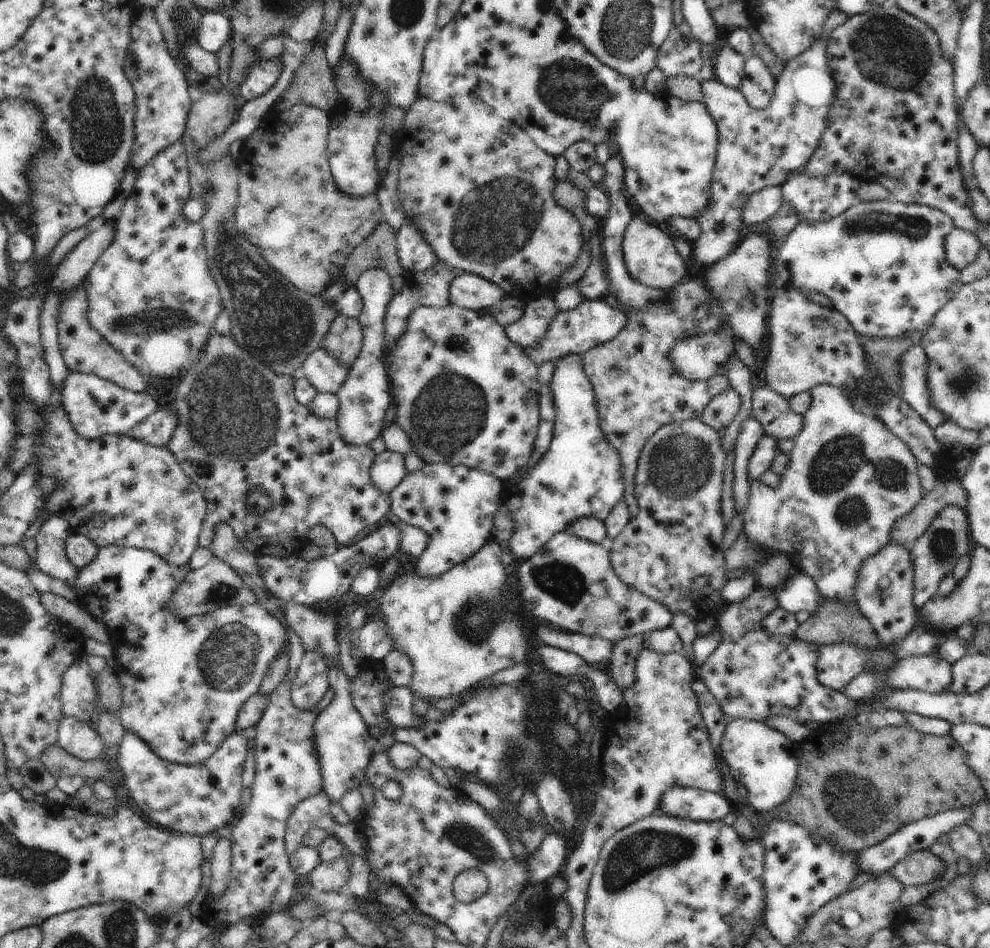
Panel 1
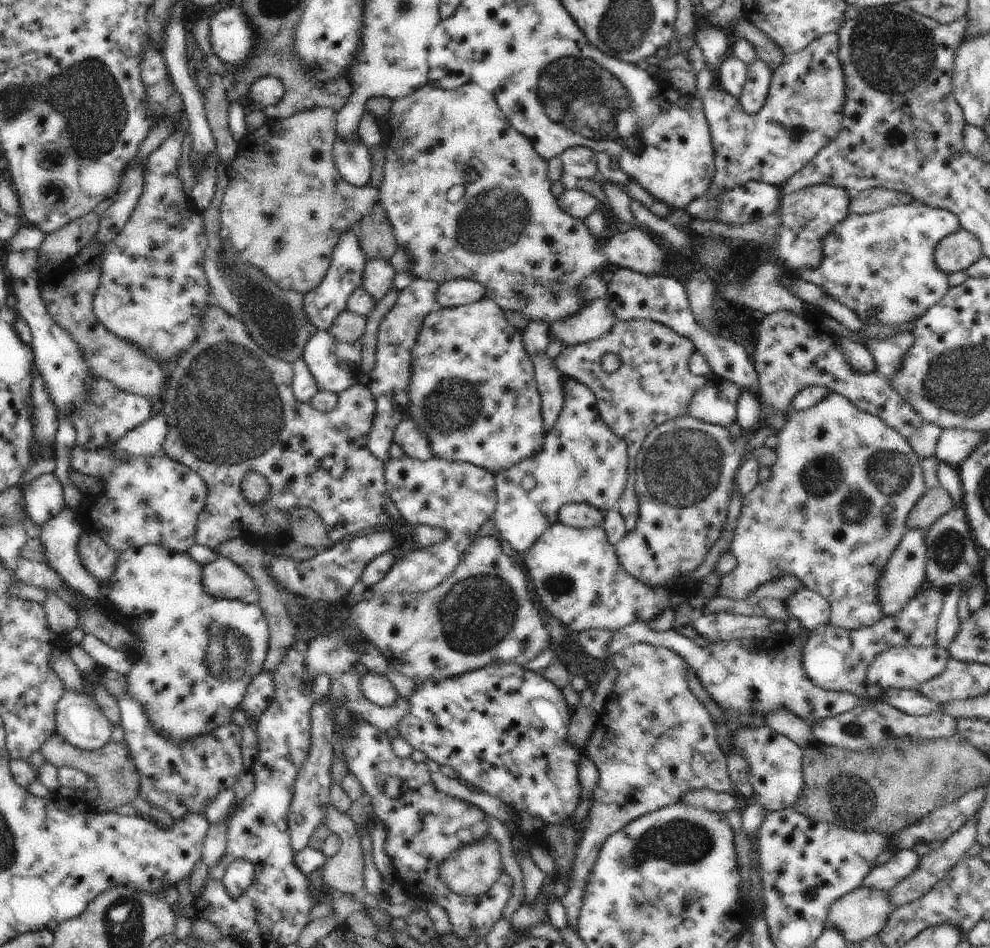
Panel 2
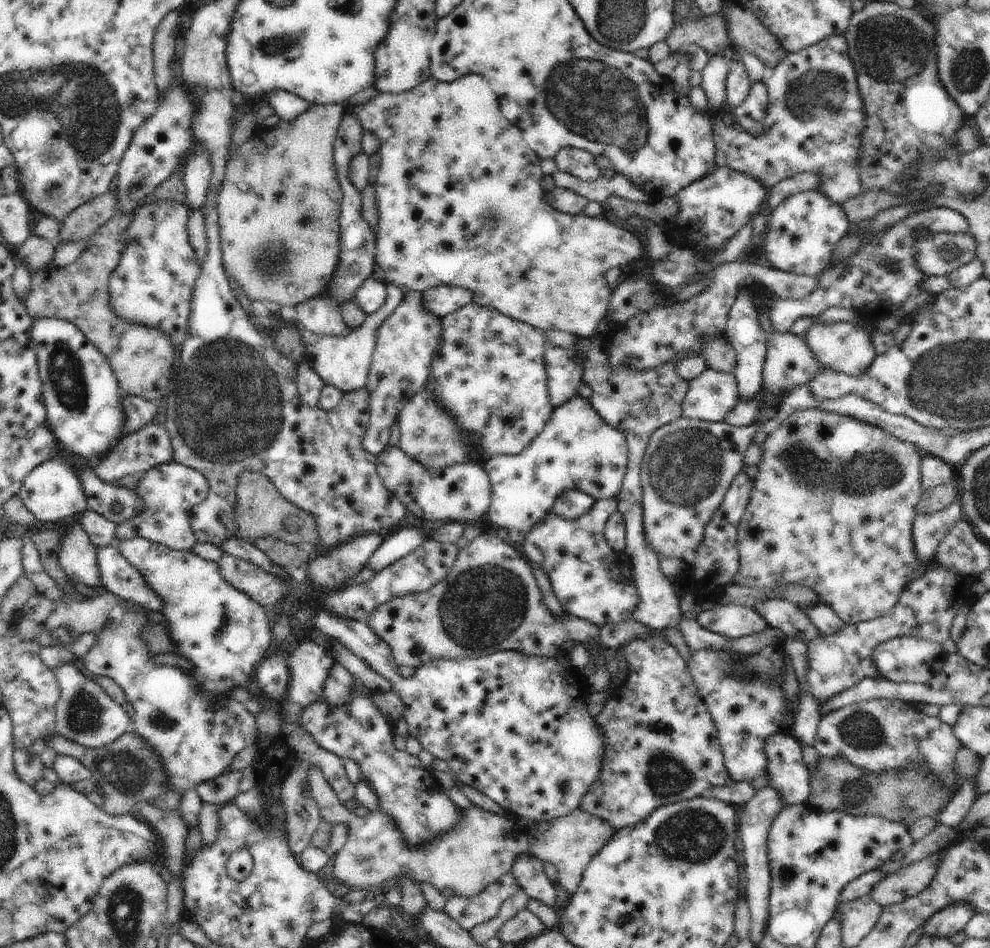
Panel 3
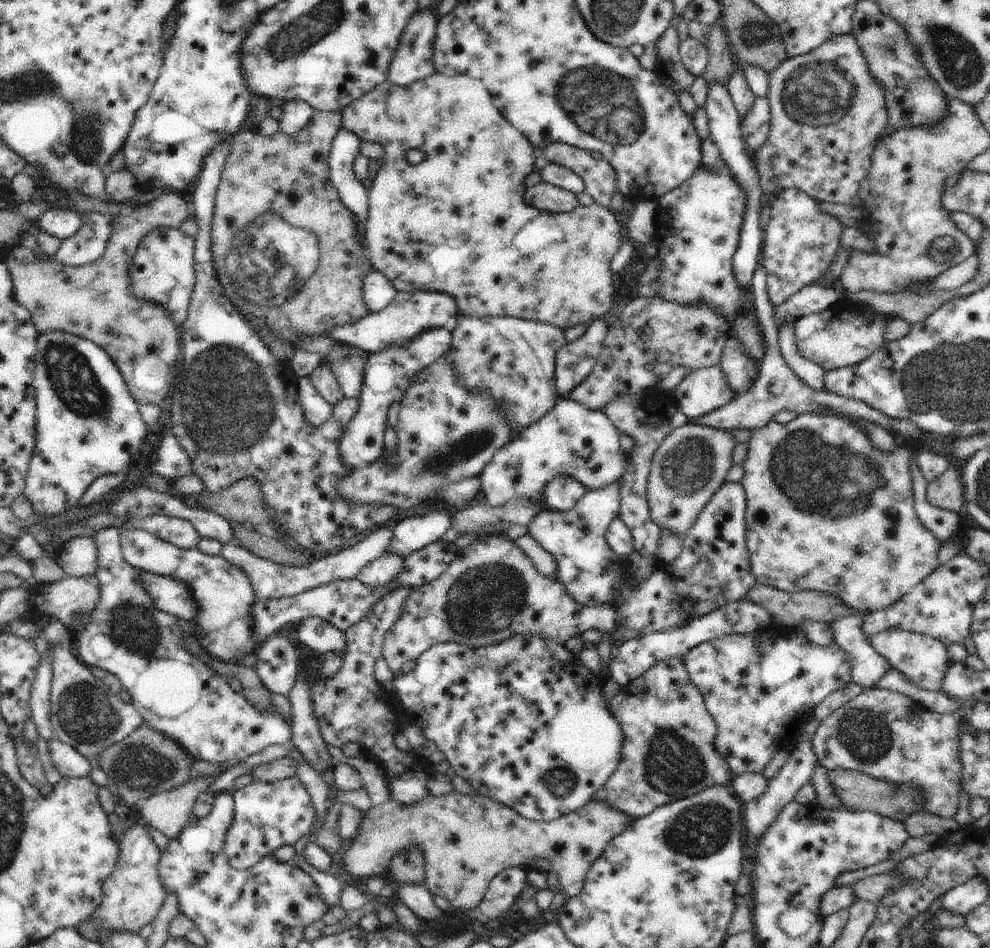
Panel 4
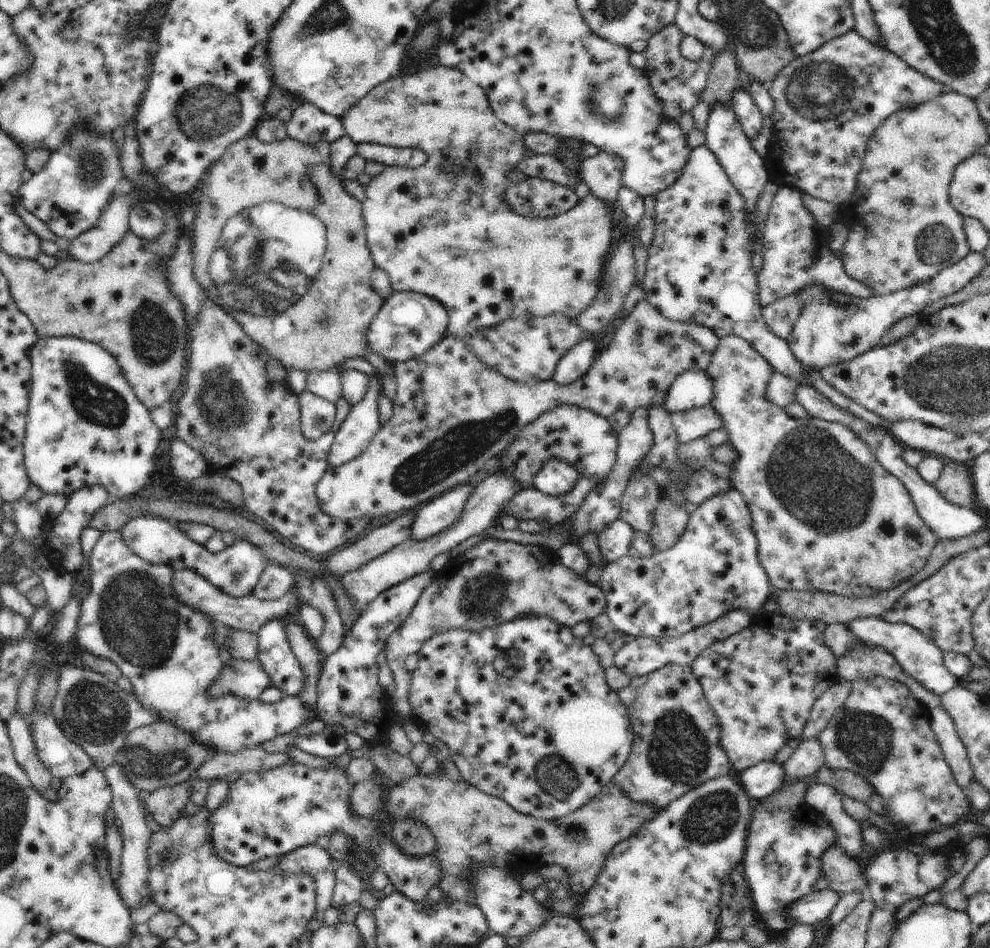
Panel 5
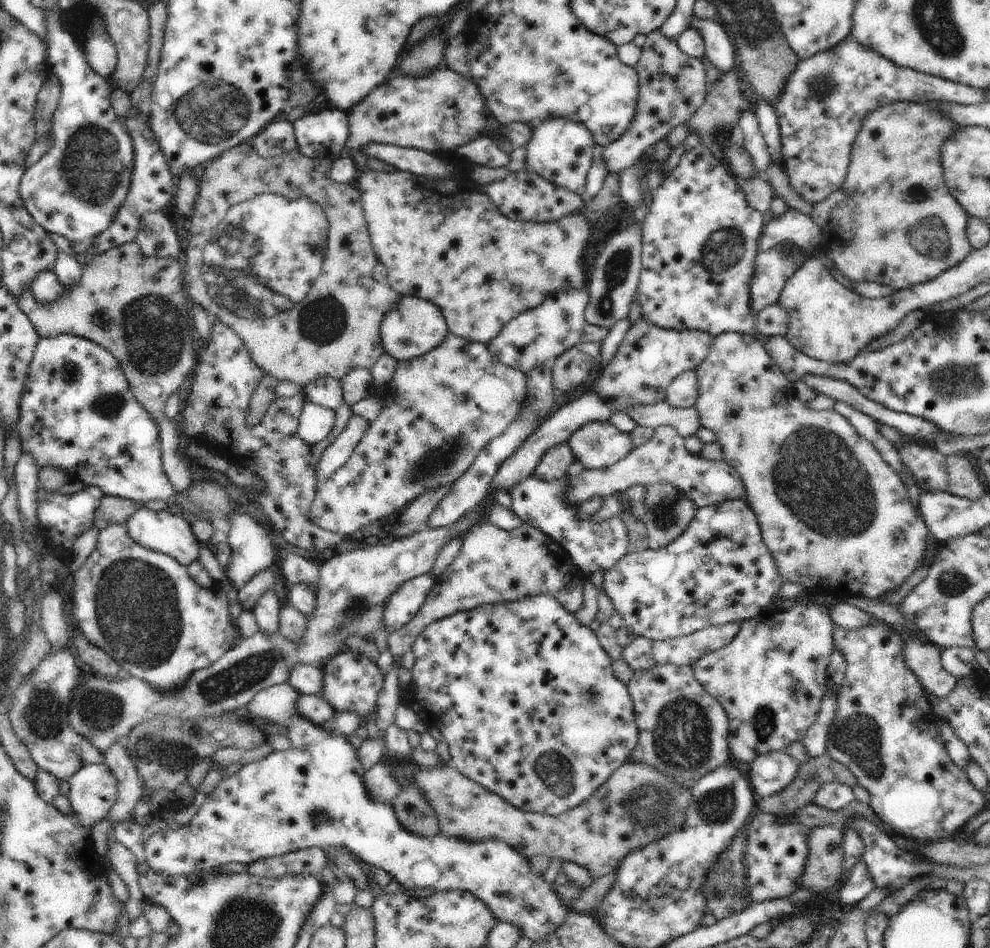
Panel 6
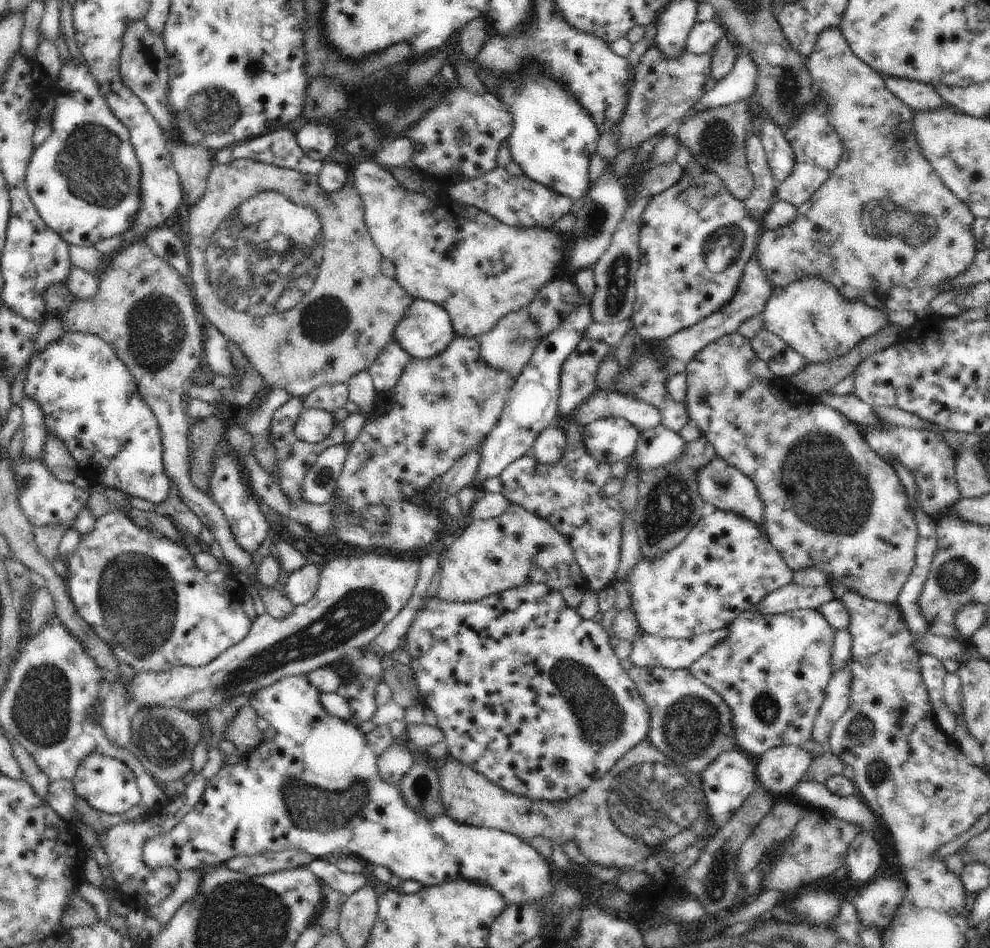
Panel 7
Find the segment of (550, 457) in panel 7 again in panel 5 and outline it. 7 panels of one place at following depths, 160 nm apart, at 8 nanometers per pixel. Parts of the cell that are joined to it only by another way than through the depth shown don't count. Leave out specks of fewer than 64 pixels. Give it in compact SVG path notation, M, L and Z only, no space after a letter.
M553 458L538 471L532 486L544 494L557 497L569 493L579 477L579 472L568 461Z

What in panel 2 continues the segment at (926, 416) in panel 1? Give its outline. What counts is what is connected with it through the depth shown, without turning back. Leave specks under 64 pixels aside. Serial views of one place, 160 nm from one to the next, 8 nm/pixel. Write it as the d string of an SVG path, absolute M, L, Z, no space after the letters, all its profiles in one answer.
M898 333L889 340L871 339L867 341L866 348L874 358L878 374L890 382L896 377L899 369L902 369L905 355L914 342L912 333Z

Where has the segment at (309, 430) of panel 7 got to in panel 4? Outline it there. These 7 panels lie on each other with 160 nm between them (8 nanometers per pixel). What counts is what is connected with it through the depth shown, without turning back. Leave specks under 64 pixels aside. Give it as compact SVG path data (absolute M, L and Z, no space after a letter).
M299 377L297 387L305 419L312 426L319 427L327 418L330 418L333 406L320 396L310 377Z

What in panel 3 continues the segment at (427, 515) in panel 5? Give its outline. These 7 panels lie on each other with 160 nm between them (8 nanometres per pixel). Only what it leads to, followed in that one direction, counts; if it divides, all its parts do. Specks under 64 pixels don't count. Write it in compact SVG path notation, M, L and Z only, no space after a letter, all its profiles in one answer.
M404 528L396 530L372 553L367 567L375 573L389 567L393 562L404 558L409 552L416 550L425 540L420 528Z

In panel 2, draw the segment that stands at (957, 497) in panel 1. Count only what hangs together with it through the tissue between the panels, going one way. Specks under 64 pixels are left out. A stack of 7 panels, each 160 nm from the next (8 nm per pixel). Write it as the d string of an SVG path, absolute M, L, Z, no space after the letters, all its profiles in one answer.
M940 484L931 490L927 490L907 517L905 523L907 531L930 528L954 506L946 485Z

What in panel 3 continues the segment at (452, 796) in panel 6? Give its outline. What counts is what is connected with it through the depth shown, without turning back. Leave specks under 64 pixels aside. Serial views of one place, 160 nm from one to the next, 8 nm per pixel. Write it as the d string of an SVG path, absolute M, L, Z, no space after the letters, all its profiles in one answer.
M314 765L309 766L308 787L311 795L318 803L321 819L327 823L348 825L348 836L345 845L332 857L334 860L332 874L348 888L362 888L369 890L372 886L390 885L397 877L407 877L415 883L427 882L432 884L438 892L446 898L451 896L475 897L488 885L496 882L501 876L511 872L518 855L532 855L543 863L552 863L558 871L557 883L562 885L570 895L573 895L581 883L582 875L594 855L612 838L616 830L601 818L582 812L579 808L574 812L562 815L556 820L535 823L533 820L517 817L514 814L501 817L494 813L472 806L469 810L462 810L463 817L459 823L452 827L446 834L418 849L409 849L403 841L401 831L395 822L382 809L372 811L367 817L359 817L349 811L342 804L334 789L326 782L323 772Z

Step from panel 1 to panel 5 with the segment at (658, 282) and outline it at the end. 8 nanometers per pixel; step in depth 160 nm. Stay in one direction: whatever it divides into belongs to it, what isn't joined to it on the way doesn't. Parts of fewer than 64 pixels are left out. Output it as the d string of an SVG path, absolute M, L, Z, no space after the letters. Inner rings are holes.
M432 62L431 65L414 75L398 75L378 86L375 86L364 98L361 98L348 112L341 118L348 135L354 144L374 144L391 145L394 148L413 148L422 149L427 154L427 161L418 168L409 169L406 167L385 165L384 170L372 178L366 186L366 192L362 203L363 217L365 220L365 233L367 245L371 250L371 255L376 267L386 271L393 292L412 291L422 293L439 300L448 311L449 323L447 324L447 335L458 338L476 334L480 331L495 327L498 323L506 319L515 319L524 315L535 317L547 317L551 314L562 313L564 316L576 319L588 306L592 304L594 297L600 288L601 272L603 270L608 250L610 250L610 232L616 225L614 215L610 212L603 200L600 200L592 193L585 196L576 203L574 208L553 217L529 217L519 215L514 212L506 202L505 194L510 188L508 174L517 168L517 164L526 159L527 146L524 144L522 135L519 135L513 128L504 124L491 109L485 90L468 78L460 70L450 67L443 67ZM476 164L484 165L484 178L478 172Z

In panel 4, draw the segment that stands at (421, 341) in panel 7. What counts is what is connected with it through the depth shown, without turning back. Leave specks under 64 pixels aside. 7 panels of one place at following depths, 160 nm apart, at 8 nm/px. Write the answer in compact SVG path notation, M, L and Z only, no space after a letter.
M416 291L399 292L381 311L368 313L362 320L351 325L338 325L330 330L329 337L341 344L356 347L364 353L375 353L390 345L407 345L422 331L443 327L450 316L456 315L456 299L447 292Z

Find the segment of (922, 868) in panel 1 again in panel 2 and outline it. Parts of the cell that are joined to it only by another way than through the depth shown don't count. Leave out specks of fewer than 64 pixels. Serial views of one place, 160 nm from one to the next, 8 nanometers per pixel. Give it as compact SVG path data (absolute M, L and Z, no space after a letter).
M914 851L894 852L891 860L884 865L874 867L863 879L861 887L890 891L918 871L921 857Z

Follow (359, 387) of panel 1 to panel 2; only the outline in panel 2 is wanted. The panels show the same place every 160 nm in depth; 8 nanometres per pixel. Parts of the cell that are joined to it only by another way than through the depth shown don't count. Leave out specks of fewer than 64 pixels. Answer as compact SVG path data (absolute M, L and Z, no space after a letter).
M374 258L367 262L361 288L368 292L377 303L388 294L394 281L395 270L390 260Z

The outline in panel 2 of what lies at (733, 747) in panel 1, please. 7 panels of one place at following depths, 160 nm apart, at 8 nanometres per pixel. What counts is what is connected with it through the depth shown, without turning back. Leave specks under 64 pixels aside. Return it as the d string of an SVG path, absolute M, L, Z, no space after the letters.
M744 727L738 729L732 737L735 752L744 754L749 765L748 781L754 789L753 797L760 807L766 811L777 812L795 804L804 789L802 771L802 748L794 742L778 734L772 728Z

